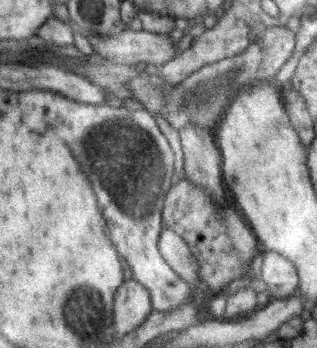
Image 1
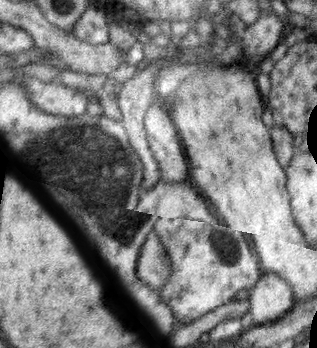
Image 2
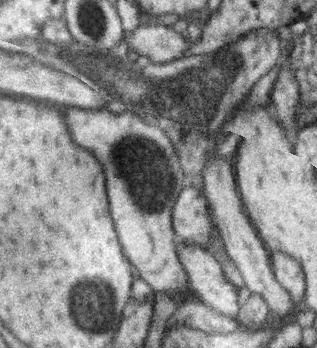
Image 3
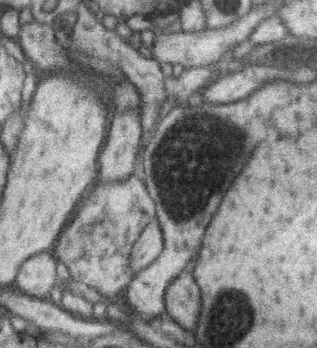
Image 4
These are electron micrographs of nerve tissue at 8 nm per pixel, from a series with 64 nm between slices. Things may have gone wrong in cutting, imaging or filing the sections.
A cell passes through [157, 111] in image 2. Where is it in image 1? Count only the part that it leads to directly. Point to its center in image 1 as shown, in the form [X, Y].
[202, 165]

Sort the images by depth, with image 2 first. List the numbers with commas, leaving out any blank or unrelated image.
2, 4, 1, 3

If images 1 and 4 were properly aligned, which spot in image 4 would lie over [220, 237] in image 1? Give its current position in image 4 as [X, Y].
[96, 237]

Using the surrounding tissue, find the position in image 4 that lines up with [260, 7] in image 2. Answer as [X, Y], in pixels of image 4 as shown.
[36, 5]

